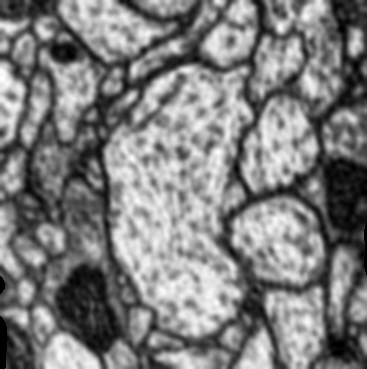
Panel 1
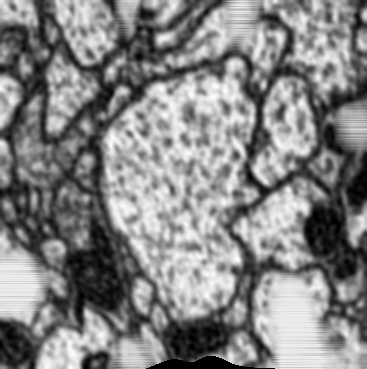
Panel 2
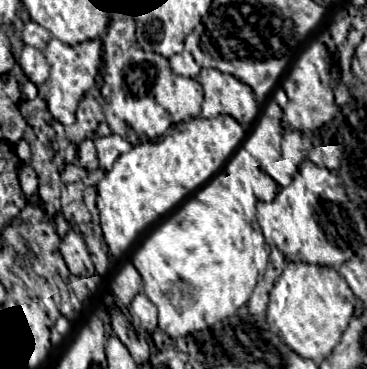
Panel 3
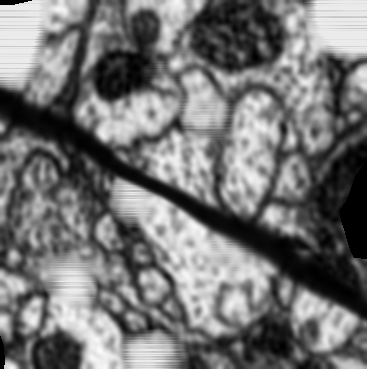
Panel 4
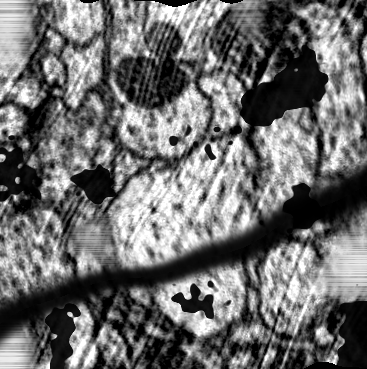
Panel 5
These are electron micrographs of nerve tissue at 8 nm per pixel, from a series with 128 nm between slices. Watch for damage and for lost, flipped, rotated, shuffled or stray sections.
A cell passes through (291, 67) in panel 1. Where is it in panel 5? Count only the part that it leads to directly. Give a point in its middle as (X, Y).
(231, 105)

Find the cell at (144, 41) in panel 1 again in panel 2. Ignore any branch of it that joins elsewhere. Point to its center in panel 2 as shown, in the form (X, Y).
(89, 26)

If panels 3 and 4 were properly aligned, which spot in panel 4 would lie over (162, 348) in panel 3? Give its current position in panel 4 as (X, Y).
(191, 346)

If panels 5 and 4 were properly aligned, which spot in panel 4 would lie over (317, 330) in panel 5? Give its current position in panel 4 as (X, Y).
(355, 346)

